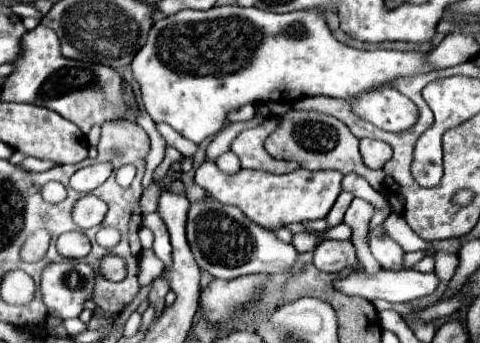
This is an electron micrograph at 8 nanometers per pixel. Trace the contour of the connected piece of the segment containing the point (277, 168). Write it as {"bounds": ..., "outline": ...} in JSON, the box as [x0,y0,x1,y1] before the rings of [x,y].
{"bounds":[230,115,300,174],"outline":[[[270,115],[268,119],[264,119],[264,123],[260,123],[254,129],[242,131],[232,141],[230,149],[238,155],[244,169],[258,169],[258,171],[268,171],[268,173],[274,174],[292,173],[292,171],[300,169],[297,162],[276,161],[270,155],[266,155],[266,151],[264,151],[266,135],[274,133],[278,129],[280,121],[282,121],[280,115]]]}

